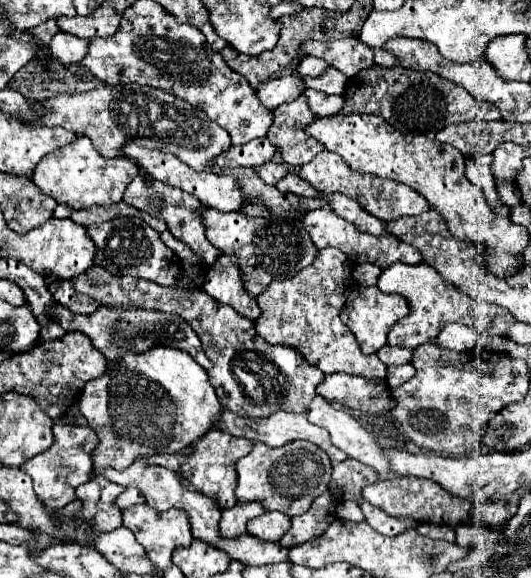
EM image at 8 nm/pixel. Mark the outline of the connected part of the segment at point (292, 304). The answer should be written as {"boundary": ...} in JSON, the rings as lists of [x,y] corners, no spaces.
{"boundary":[[[335,248],[319,250],[315,262],[303,268],[289,280],[275,280],[271,286],[257,296],[261,316],[257,318],[255,330],[269,344],[283,344],[299,350],[307,362],[319,368],[323,374],[351,374],[363,376],[373,382],[387,380],[387,366],[379,362],[377,354],[365,356],[351,330],[341,322],[341,310],[347,294],[353,288],[353,264],[351,260]]]}

